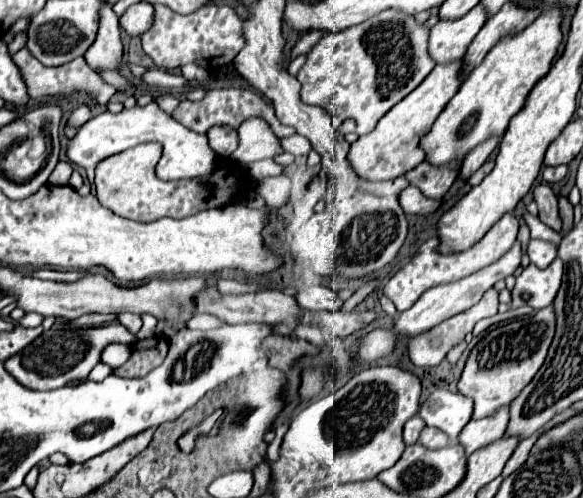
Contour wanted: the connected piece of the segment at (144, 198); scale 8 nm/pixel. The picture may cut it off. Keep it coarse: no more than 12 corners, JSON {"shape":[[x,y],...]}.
{"shape":[[145,143],[95,169],[99,203],[141,223],[225,207],[255,185],[245,165],[163,181]]}

